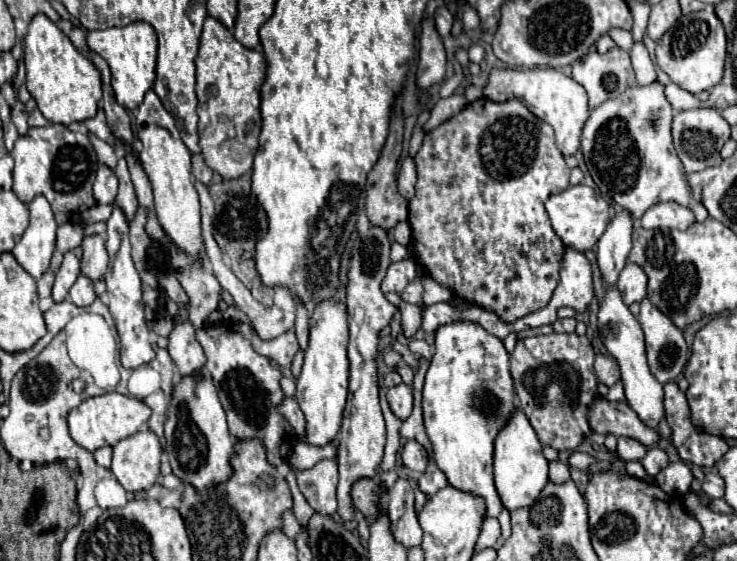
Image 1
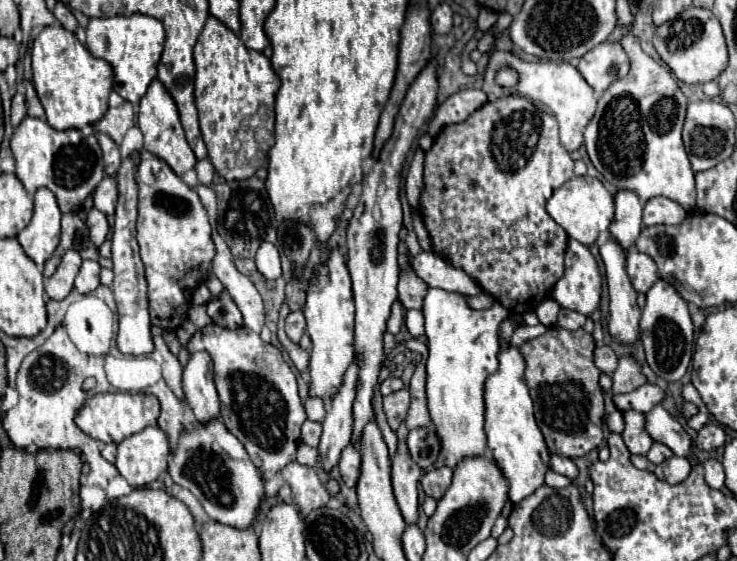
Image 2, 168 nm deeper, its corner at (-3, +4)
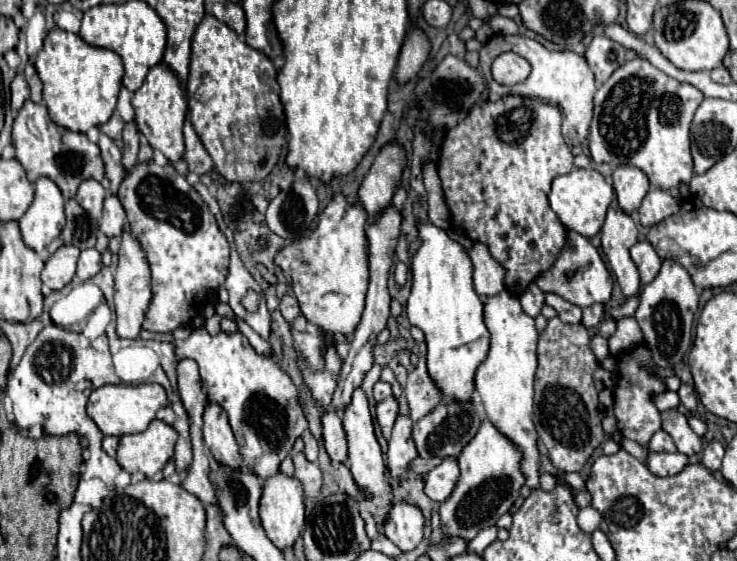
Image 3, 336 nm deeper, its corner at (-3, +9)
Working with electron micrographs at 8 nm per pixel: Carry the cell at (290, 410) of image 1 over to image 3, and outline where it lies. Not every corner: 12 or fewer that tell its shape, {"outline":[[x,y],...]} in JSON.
{"outline":[[303,431],[305,457],[317,463],[317,441],[309,431]]}

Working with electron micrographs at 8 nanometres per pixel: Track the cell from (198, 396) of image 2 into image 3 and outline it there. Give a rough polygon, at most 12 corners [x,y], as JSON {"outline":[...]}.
{"outline":[[221,405],[205,407],[205,445],[217,463],[241,469]]}

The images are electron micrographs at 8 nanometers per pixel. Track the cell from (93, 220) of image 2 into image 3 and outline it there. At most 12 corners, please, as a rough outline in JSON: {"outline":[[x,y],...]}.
{"outline":[[95,179],[77,189],[77,203],[91,215],[101,217],[107,191]]}

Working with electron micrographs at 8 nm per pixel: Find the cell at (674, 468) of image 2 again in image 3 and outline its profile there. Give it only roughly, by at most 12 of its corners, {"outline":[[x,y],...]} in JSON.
{"outline":[[649,451],[647,467],[657,477],[683,471],[683,453]]}

